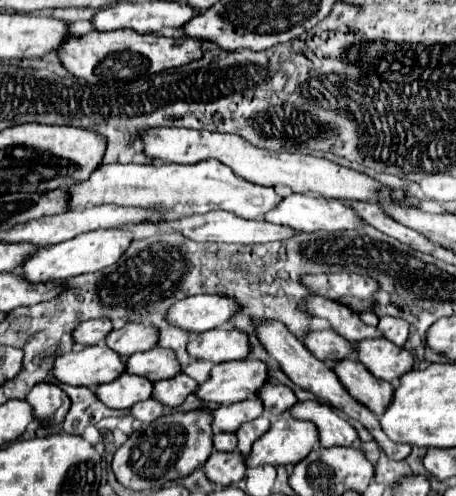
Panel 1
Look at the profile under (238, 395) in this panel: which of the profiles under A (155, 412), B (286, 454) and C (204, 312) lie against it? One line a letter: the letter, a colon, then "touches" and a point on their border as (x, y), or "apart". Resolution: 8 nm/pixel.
A: apart
B: apart
C: apart

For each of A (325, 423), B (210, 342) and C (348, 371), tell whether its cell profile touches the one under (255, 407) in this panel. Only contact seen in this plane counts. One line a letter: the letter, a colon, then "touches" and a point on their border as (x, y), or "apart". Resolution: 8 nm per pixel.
A: apart
B: apart
C: apart

